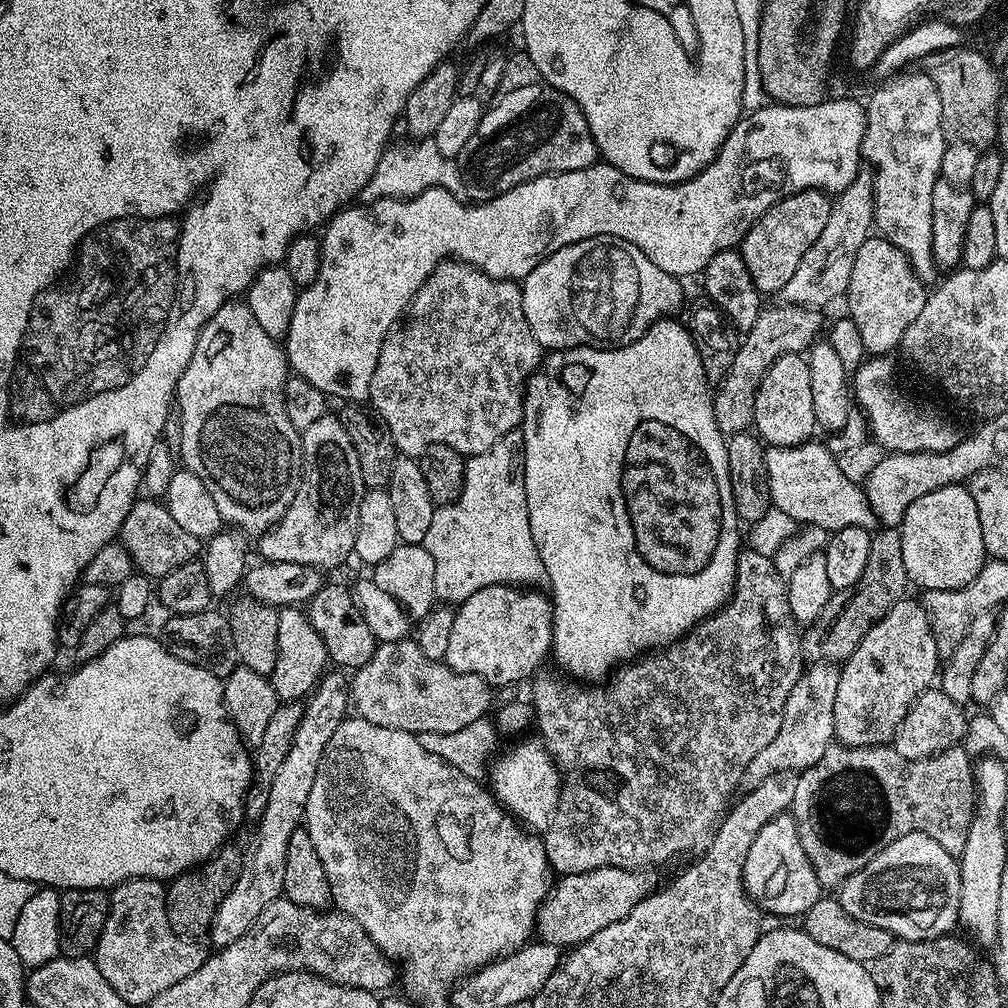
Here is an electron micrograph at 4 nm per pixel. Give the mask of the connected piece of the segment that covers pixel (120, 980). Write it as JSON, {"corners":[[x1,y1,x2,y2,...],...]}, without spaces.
{"corners":[[125,880,110,892,106,926,102,926,94,959,98,970,102,970,102,978,114,986,114,990,129,1006,147,1006,151,1000,158,998,158,994,162,994,162,990,170,990,174,982,182,982,182,978,194,974,194,970,198,970,206,958,206,952,196,945,195,939,179,936,168,924,164,913,165,891,165,885,158,880]]}

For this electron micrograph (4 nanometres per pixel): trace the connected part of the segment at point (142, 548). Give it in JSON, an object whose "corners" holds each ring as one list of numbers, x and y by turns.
{"corners":[[156,498,137,499,130,514,126,514,126,522,122,522,118,540,130,554,135,571,149,578,170,574,170,570,197,559,202,552,202,541,178,526,167,506]]}

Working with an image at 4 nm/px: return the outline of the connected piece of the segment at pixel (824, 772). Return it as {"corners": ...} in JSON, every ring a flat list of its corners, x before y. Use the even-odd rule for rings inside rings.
{"corners":[[833,742,814,762,814,766,805,768,796,776,794,786,794,802,790,815,796,819,798,838,802,838,802,850,806,850,806,858,810,858,810,866,814,866,814,874,818,874,821,889,839,889,862,866,866,866,883,848,890,846,898,838,906,834,921,832,938,842,946,854,959,856,966,850,966,834,970,834,970,822,976,806,976,782,974,779,974,760,963,746,947,748,937,756,927,756,924,760,907,760,898,754,895,747,855,748,839,742],[824,808,833,812,832,820,840,828,857,828,860,837,853,844,843,848,832,839,836,832,828,828,828,820,824,817]]}

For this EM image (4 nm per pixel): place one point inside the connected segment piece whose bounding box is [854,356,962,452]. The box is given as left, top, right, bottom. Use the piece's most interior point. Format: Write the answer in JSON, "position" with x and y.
{"position":[895,423]}

